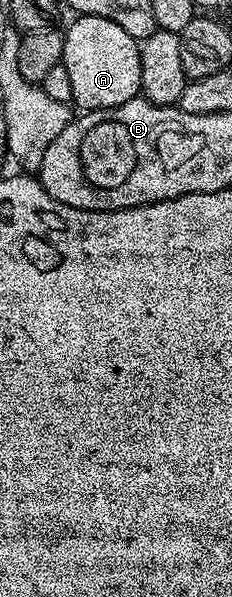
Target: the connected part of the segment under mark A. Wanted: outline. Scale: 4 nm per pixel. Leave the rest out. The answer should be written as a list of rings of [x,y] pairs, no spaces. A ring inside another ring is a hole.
[[[80,16],[74,17],[68,28],[63,32],[63,65],[65,70],[69,70],[69,82],[73,85],[73,104],[79,110],[94,110],[97,108],[116,108],[125,102],[136,99],[141,92],[141,58],[139,57],[140,41],[133,39],[129,34],[125,34],[125,30],[121,30],[121,26],[117,26],[117,22],[109,22],[109,18],[97,18],[96,16]]]

